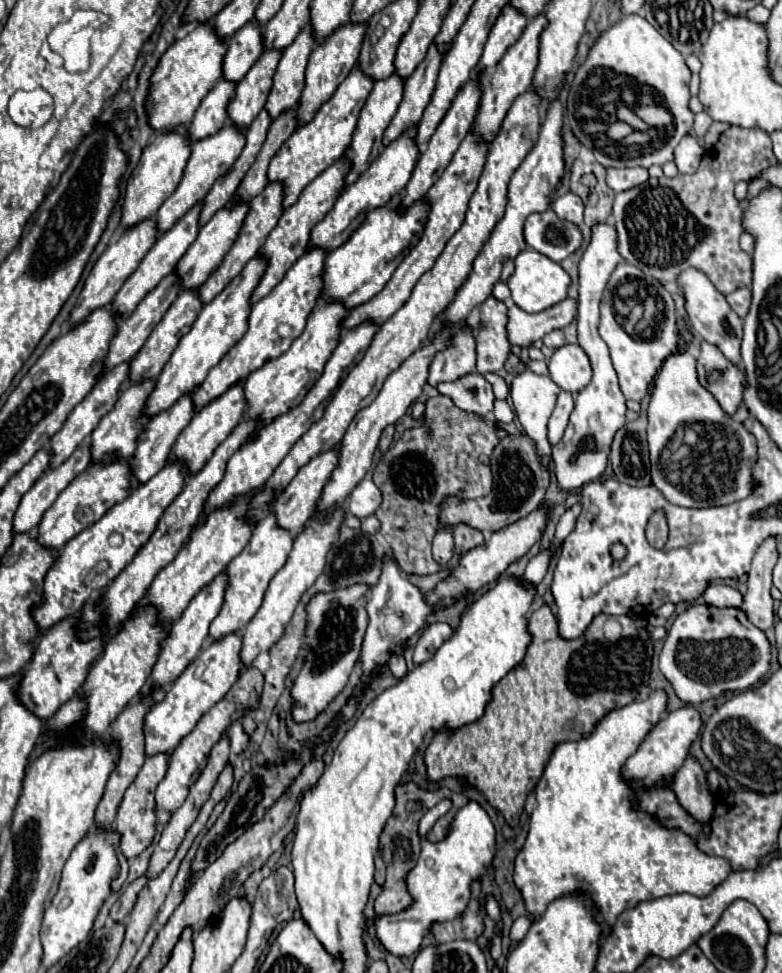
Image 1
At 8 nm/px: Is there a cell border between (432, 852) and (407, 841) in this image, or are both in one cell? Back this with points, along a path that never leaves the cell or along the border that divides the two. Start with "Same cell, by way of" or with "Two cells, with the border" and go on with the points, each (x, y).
Two cells, with the border (413, 903), (413, 897), (409, 892), (406, 879), (408, 878), (408, 873), (412, 871), (413, 866), (416, 866), (418, 862), (422, 841)

